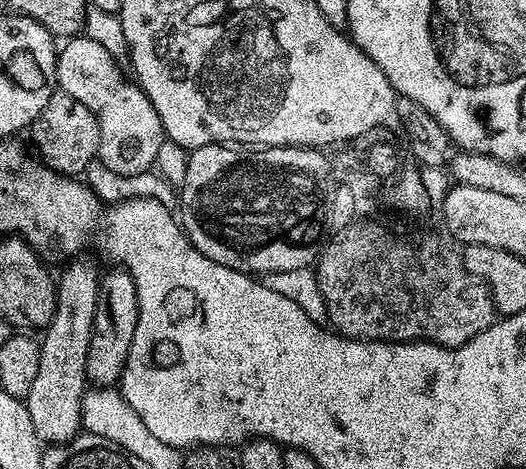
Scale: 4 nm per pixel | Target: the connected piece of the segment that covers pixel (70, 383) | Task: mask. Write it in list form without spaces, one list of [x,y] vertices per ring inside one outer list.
[[[73,259],[68,262],[69,265],[61,273],[61,281],[56,282],[57,286],[57,310],[53,316],[53,322],[50,325],[45,326],[43,330],[43,336],[40,338],[39,344],[41,350],[39,351],[39,372],[35,374],[35,383],[31,383],[31,391],[26,397],[23,398],[27,411],[31,415],[31,423],[35,427],[37,432],[37,440],[42,443],[48,443],[49,445],[64,445],[65,442],[77,436],[82,432],[83,426],[81,424],[81,401],[85,398],[85,390],[87,388],[87,378],[85,375],[85,368],[87,367],[87,347],[91,343],[91,327],[93,326],[93,320],[95,319],[95,307],[97,306],[97,287],[99,284],[99,272],[89,261],[81,261],[82,259]]]

